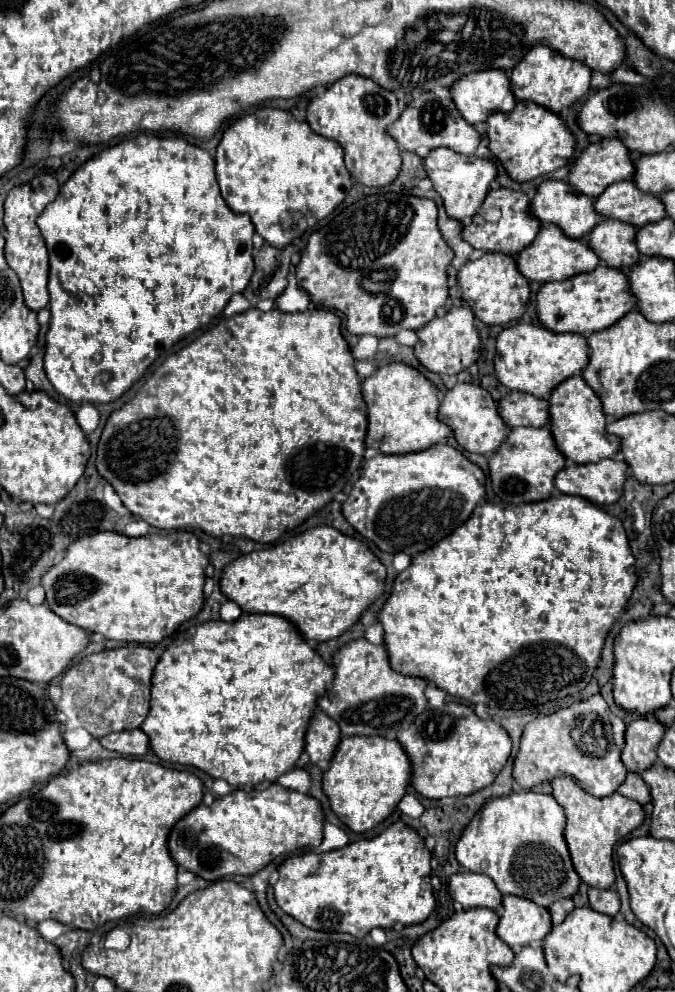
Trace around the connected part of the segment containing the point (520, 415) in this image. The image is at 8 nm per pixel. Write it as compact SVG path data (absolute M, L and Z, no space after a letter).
M510 392L498 402L498 412L508 428L536 426L542 428L550 422L548 402L524 392Z

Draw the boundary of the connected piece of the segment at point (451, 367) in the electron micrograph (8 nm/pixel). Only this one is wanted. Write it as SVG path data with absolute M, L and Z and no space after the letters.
M468 306L452 308L444 316L430 320L424 328L418 330L418 342L414 344L414 356L418 362L440 376L444 374L458 374L474 364L480 356L480 338L474 328L474 314Z

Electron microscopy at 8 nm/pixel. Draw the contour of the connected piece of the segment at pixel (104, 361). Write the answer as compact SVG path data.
M140 134L116 146L104 148L68 178L68 182L60 188L58 198L46 206L46 210L38 216L36 224L46 240L46 248L50 254L48 292L50 292L51 318L50 328L46 334L44 370L48 374L48 380L56 388L56 392L66 396L72 402L86 400L86 402L100 404L100 402L112 402L120 398L126 390L132 388L132 384L146 372L146 368L158 358L162 350L170 348L182 336L192 334L194 330L206 326L212 318L216 318L228 304L230 296L246 288L254 272L254 260L252 260L254 226L250 222L250 216L236 214L226 206L216 182L214 158L206 150L188 144L186 140L176 136L156 138L156 136Z

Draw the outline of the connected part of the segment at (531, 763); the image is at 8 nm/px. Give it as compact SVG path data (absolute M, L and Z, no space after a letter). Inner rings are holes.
M594 694L582 702L574 702L568 708L540 716L526 724L520 738L520 750L514 758L512 776L526 790L550 782L550 778L568 776L592 796L610 796L624 782L626 774L626 768L620 760L624 730L626 724L608 710L608 704L600 694ZM576 720L580 724L580 742L572 736Z

